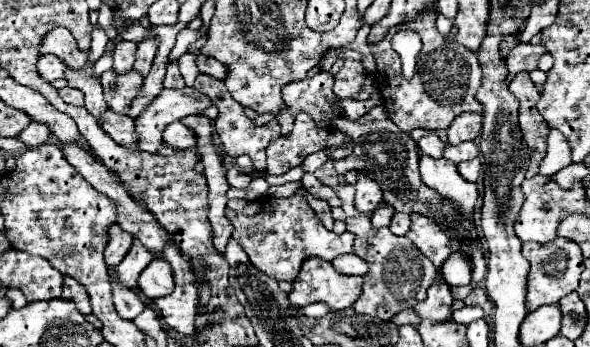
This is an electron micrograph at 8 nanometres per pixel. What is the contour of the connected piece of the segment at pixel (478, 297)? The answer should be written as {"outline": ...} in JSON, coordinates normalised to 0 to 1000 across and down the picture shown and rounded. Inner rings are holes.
{"outline":[[[802,827],[802,839],[788,856],[788,867],[785,867],[788,879],[812,879],[819,896],[822,896],[822,914],[829,919],[832,908],[836,908],[836,873],[825,862],[825,850],[822,850],[822,839],[815,833],[815,827]]]}

